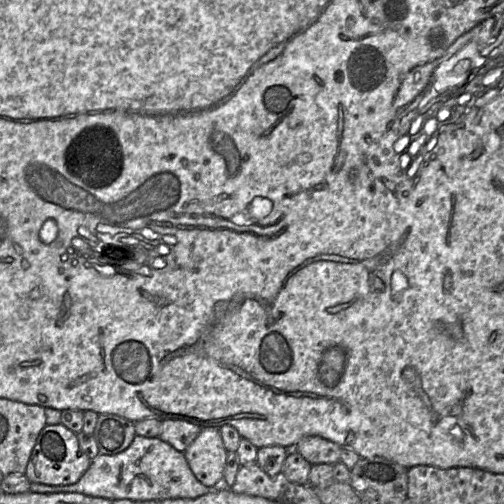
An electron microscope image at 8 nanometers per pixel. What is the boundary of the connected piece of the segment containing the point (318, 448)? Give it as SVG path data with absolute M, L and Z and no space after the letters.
M311 435L301 438L295 448L311 465L340 462L341 446L335 442Z

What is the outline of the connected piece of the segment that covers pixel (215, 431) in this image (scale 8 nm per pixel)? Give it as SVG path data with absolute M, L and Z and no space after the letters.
M201 427L200 433L183 454L199 482L209 488L222 486L227 450L225 449L219 427Z

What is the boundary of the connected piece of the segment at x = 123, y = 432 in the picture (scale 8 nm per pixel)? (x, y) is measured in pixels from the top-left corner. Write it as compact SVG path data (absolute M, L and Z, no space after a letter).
M99 414L92 436L99 454L115 455L132 443L136 436L135 423L115 414Z

